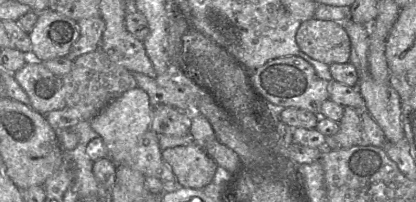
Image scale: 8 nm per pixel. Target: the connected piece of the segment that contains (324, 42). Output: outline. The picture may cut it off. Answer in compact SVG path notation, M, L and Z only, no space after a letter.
M316 18L303 21L296 42L302 52L325 64L350 60L351 43L342 23Z

